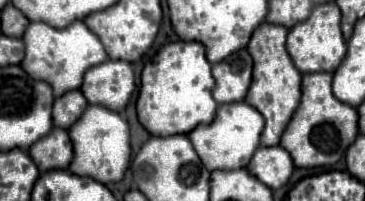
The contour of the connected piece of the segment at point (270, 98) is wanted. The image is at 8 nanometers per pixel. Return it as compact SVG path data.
M262 23L252 33L252 39L248 43L248 53L254 59L254 71L252 71L252 85L248 89L246 103L252 105L254 109L258 109L266 119L266 127L264 127L262 139L260 139L262 147L272 147L280 141L280 135L286 129L286 125L300 101L302 75L300 75L300 71L296 71L296 67L286 51L286 35L288 35L286 27Z

